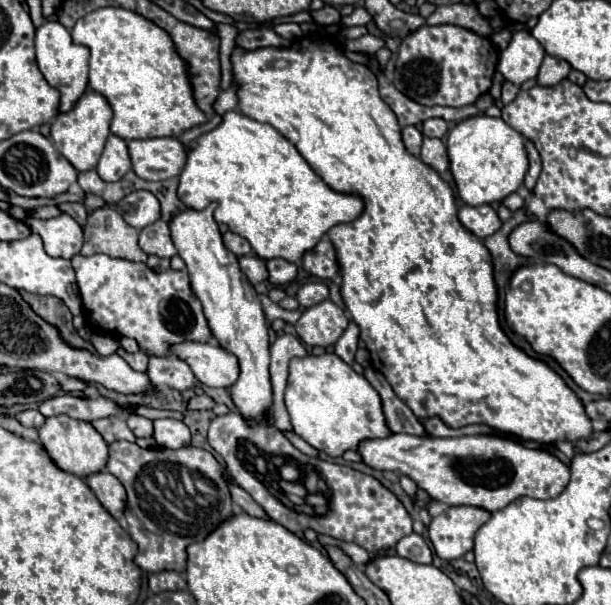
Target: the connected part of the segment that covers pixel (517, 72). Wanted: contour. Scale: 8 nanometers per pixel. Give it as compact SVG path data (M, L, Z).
M517 30L509 46L499 54L497 70L505 76L505 80L521 86L525 80L537 76L543 58L543 46L527 30Z

